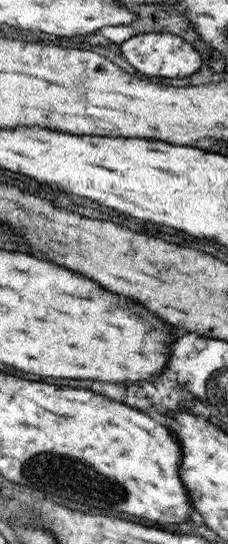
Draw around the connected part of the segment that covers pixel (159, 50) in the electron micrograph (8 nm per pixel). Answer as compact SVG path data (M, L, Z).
M140 33L119 44L121 56L126 63L132 65L140 74L154 77L188 77L196 73L196 69L202 65L198 53L192 49L192 45L184 43L180 37L170 33Z

